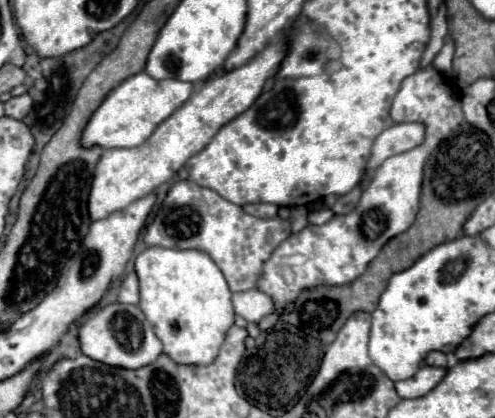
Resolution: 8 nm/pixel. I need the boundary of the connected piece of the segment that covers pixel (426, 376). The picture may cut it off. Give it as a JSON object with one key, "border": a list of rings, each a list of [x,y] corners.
{"border":[[[421,366],[415,376],[395,382],[395,390],[401,398],[421,398],[431,388],[435,388],[443,376],[447,374],[447,368],[435,368],[435,366]]]}

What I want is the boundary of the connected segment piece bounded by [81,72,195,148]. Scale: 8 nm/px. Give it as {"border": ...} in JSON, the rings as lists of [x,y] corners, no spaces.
{"border":[[[147,72],[129,76],[107,94],[103,104],[91,116],[83,132],[83,146],[97,144],[101,148],[133,148],[143,144],[153,134],[153,130],[193,94],[193,88],[195,86],[191,82],[183,82],[177,78],[153,80]]]}

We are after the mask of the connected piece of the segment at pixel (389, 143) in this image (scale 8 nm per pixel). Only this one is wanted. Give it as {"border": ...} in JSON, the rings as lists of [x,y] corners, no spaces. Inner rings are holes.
{"border":[[[403,122],[403,124],[389,126],[373,142],[371,158],[367,162],[367,174],[371,176],[385,158],[407,152],[407,150],[423,144],[423,140],[425,140],[425,124]]]}

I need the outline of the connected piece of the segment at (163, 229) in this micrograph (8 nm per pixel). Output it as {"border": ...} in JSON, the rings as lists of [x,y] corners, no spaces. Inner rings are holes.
{"border":[[[179,180],[167,194],[163,208],[157,212],[153,222],[147,226],[143,236],[147,246],[161,248],[197,248],[207,252],[213,262],[221,268],[231,292],[245,292],[255,288],[261,262],[291,234],[287,220],[271,218],[263,220],[243,212],[241,206],[221,198],[215,190],[203,188],[191,180]]]}

